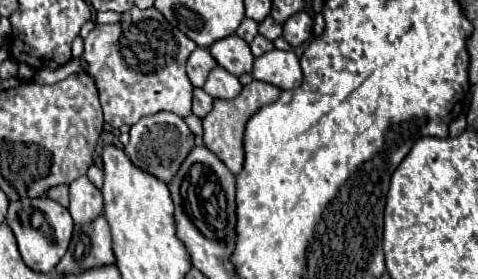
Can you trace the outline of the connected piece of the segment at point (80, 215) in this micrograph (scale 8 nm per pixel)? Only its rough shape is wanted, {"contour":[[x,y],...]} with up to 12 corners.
{"contour":[[85,175],[69,185],[69,213],[91,223],[103,195]]}

